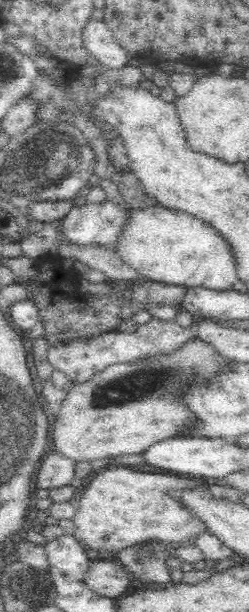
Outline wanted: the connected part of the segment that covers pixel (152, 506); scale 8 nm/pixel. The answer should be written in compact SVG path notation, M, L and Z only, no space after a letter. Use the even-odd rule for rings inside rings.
M109 468L95 474L86 485L77 501L79 510L71 520L74 523L72 535L81 541L84 548L110 555L121 549L141 543L165 543L169 548L195 544L199 535L209 531L206 521L199 518L183 499L181 492L208 490L197 480L177 474L151 474L135 472L129 468Z

